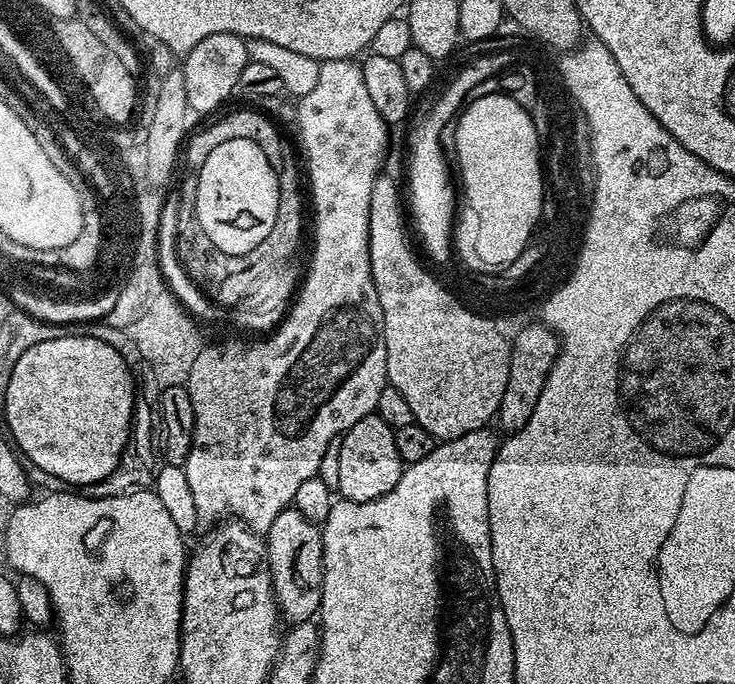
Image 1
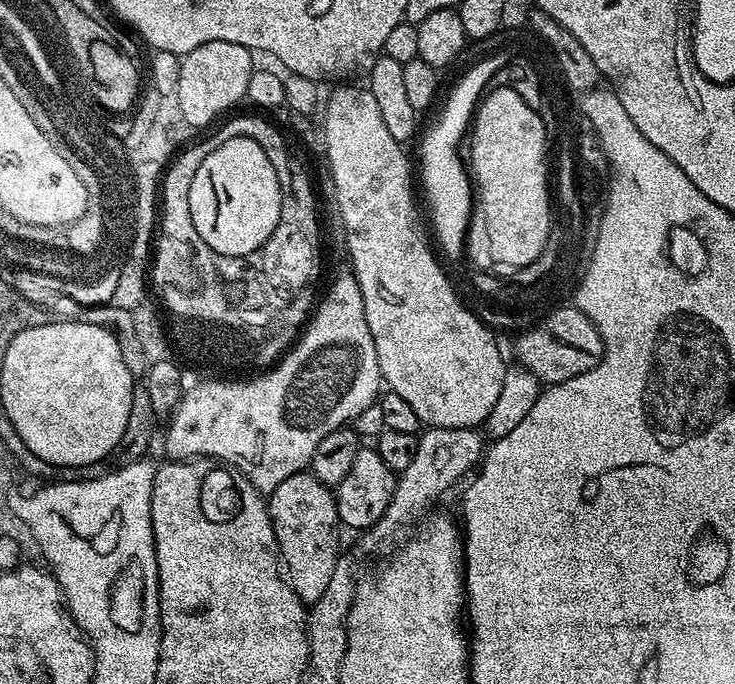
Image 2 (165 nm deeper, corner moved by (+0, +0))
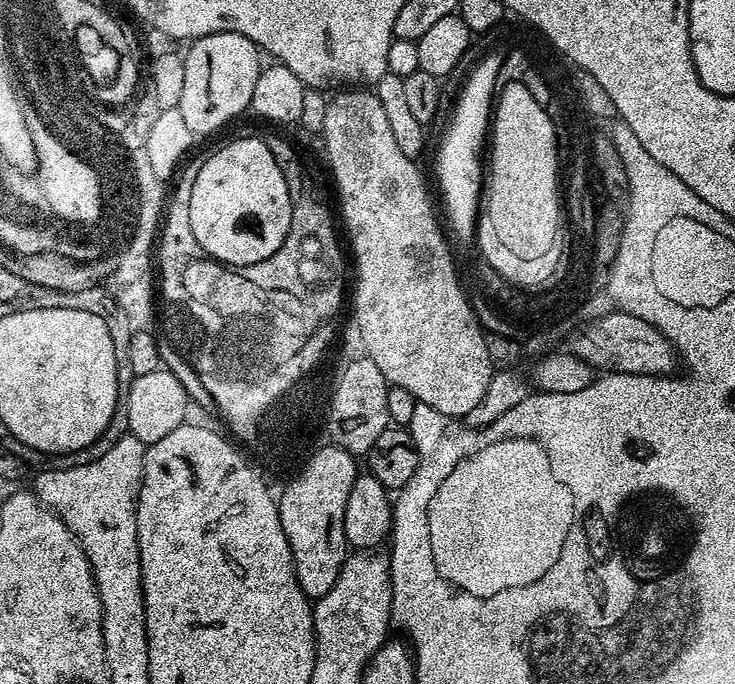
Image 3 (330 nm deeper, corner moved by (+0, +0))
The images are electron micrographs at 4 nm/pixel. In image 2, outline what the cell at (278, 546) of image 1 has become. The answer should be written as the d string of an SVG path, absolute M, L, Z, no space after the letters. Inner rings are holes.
M305 470L286 478L286 482L282 482L271 492L266 503L288 585L292 587L294 594L298 594L302 603L310 606L318 602L318 598L322 598L341 555L342 525L333 489L326 487L311 471Z

